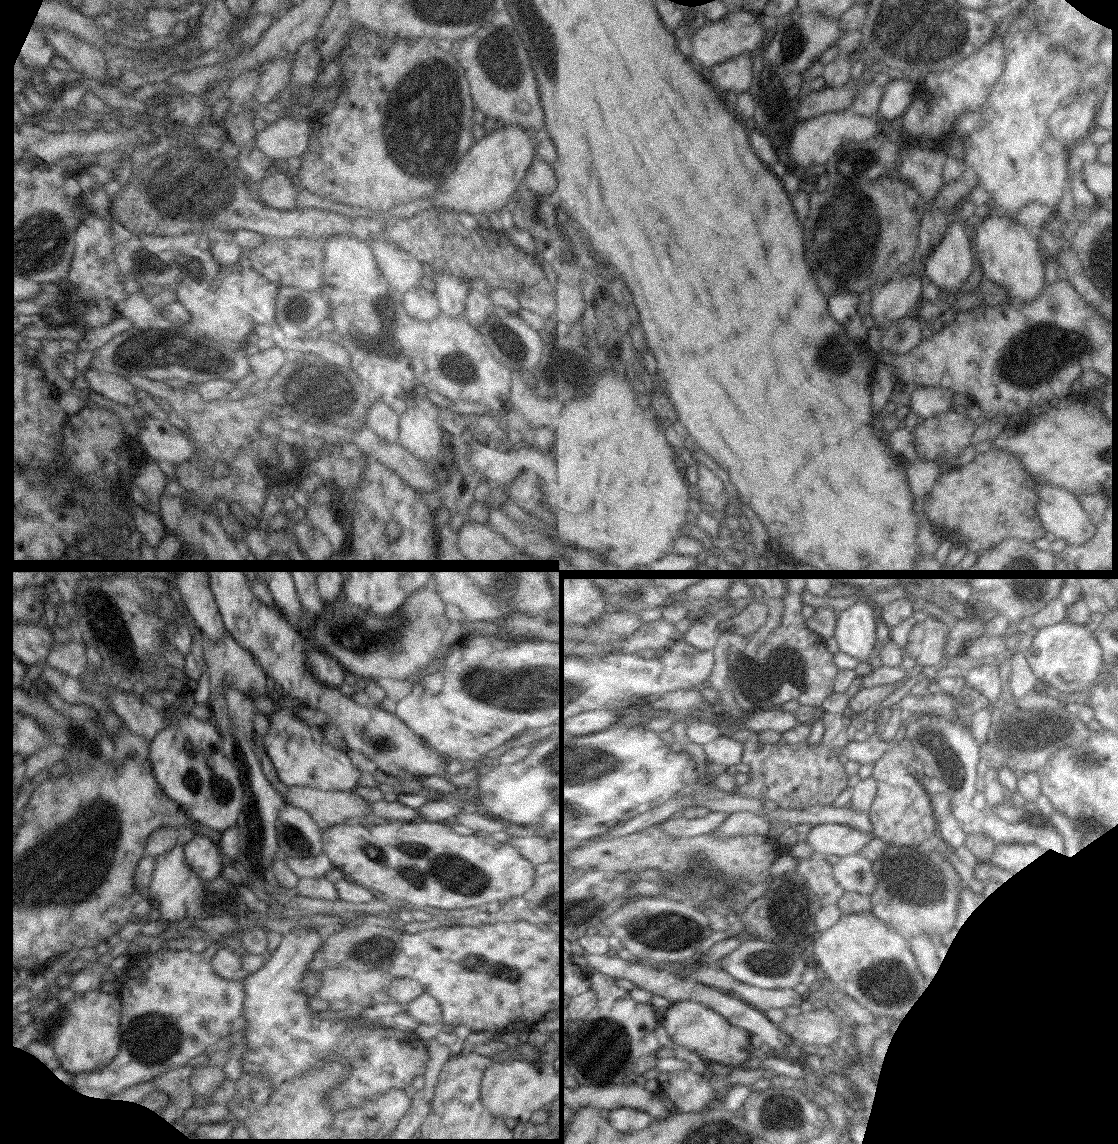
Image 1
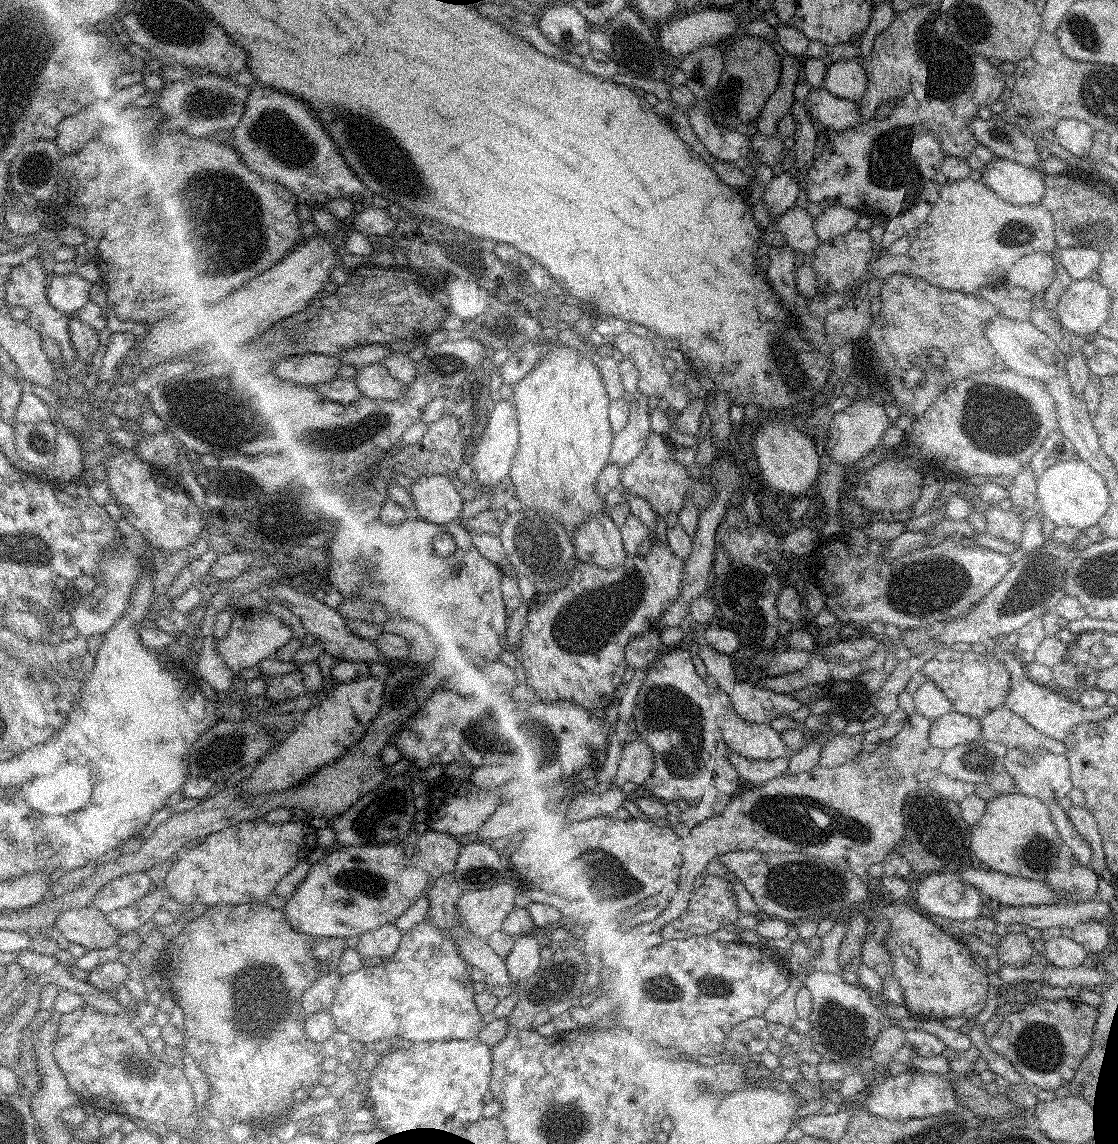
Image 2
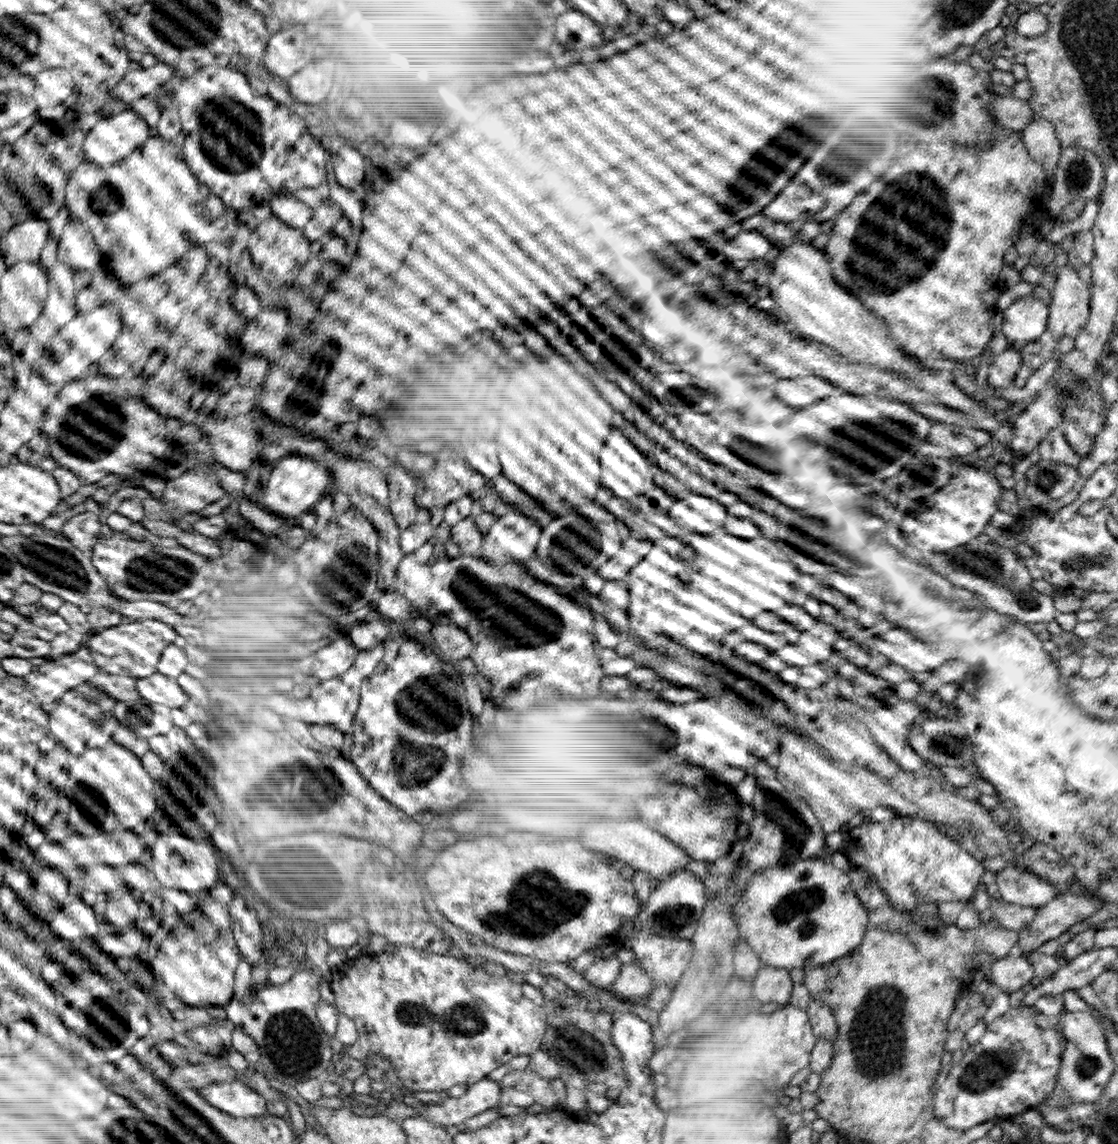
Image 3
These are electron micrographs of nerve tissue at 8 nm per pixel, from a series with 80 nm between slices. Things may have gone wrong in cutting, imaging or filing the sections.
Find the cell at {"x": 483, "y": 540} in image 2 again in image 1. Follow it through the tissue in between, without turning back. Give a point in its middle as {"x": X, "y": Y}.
{"x": 451, "y": 586}

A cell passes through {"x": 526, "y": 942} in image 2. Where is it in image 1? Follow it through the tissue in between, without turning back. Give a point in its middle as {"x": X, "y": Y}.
{"x": 287, "y": 1041}

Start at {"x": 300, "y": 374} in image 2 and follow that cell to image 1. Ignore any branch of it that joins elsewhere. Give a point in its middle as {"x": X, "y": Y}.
{"x": 401, "y": 270}

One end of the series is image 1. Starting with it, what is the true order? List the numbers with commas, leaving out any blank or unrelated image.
1, 3, 2

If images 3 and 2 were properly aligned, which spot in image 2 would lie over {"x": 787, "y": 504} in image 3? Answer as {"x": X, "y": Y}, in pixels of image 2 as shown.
{"x": 342, "y": 485}

